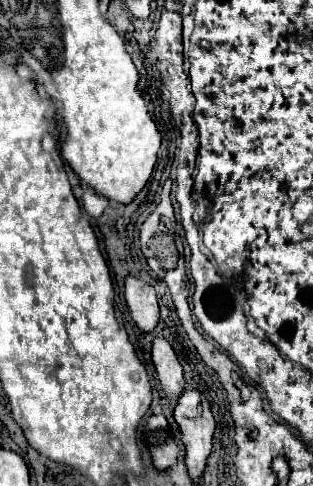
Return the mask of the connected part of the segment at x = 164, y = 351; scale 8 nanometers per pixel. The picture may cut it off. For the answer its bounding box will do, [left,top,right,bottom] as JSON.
[152,335,184,399]

